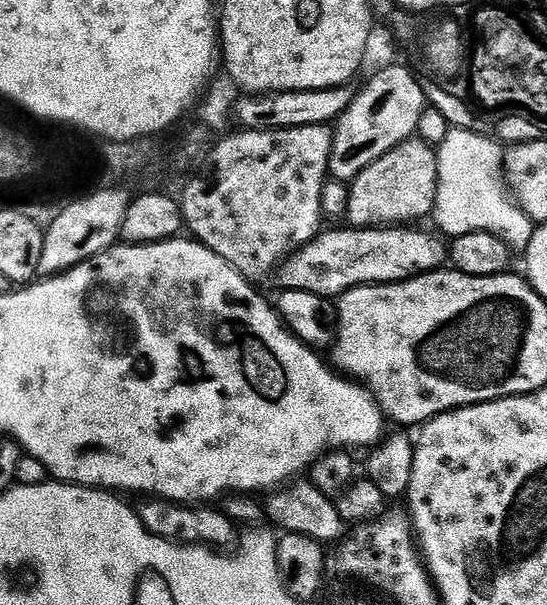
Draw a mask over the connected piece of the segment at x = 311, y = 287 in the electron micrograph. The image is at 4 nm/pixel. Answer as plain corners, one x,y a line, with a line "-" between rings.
390,225
385,229
323,230
285,260
286,272
282,275
281,286
323,297
341,297
353,287
402,283
415,275
439,270
448,259
447,244
442,244
437,234
429,235
412,228
410,225

